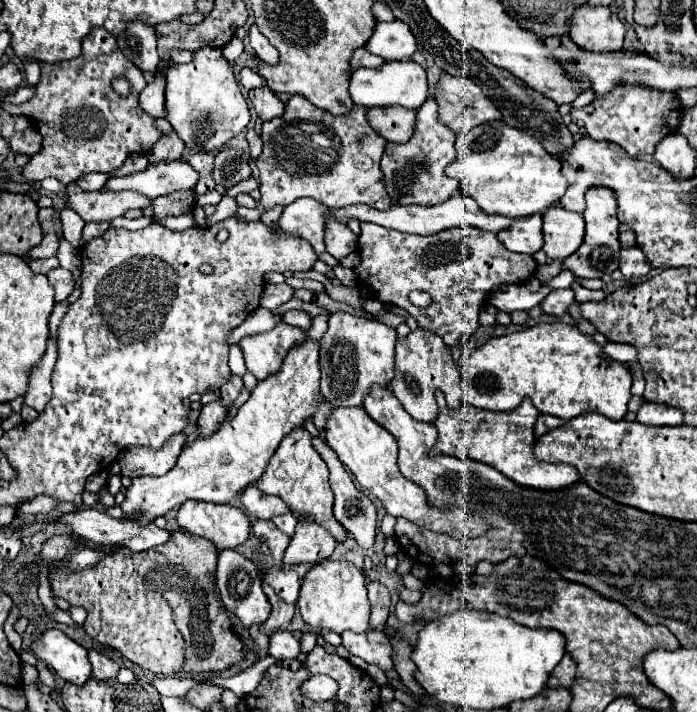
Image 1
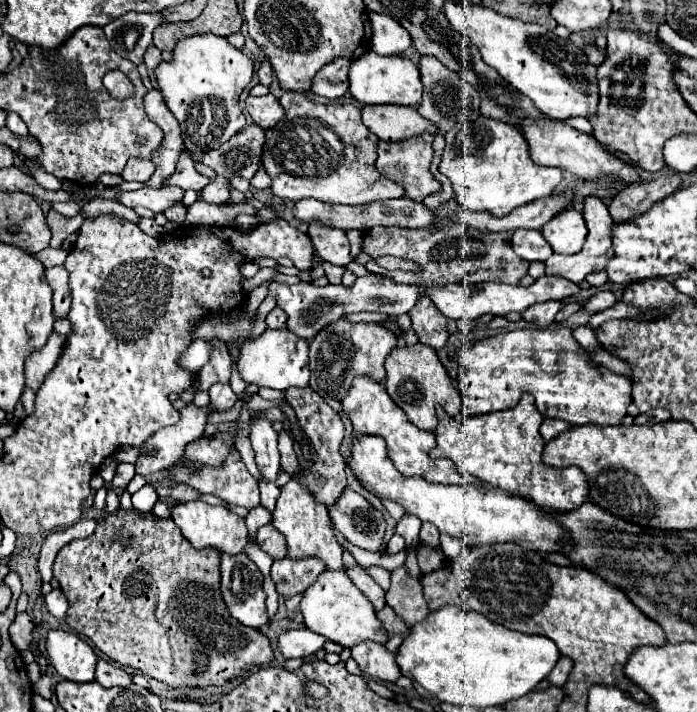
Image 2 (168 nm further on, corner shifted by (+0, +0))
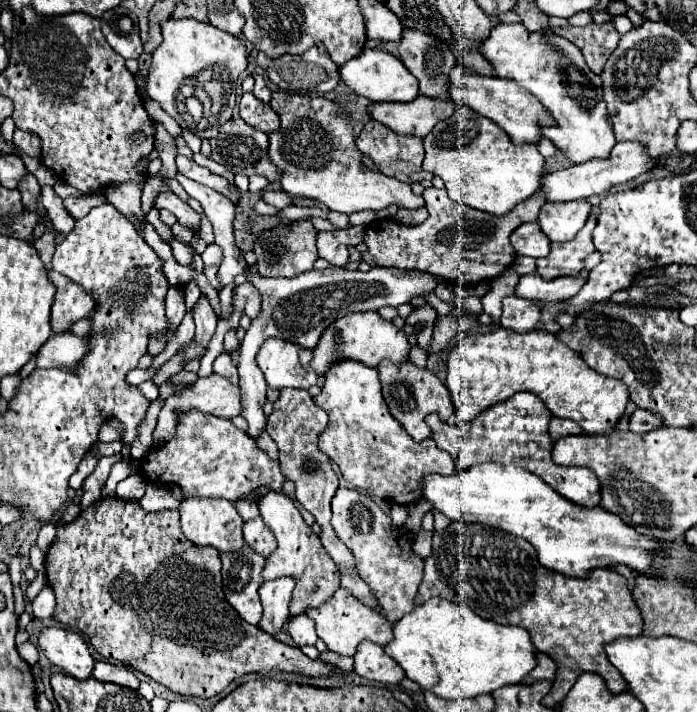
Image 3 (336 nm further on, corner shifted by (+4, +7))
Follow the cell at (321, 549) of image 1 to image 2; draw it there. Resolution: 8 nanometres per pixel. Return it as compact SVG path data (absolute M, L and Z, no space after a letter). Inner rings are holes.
M287 557L281 561L273 561L271 579L275 583L277 593L283 599L291 599L299 593L305 593L309 585L325 571L321 561L305 559L305 561L289 561Z

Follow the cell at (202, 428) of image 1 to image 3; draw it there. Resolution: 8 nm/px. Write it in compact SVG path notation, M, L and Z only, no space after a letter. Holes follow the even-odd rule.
M223 352L223 354L219 354L219 356L215 358L215 362L213 362L213 372L215 372L215 374L221 374L221 376L225 376L225 378L229 378L229 382L233 382L235 386L239 384L237 368L235 368L235 364L231 362L231 356L229 356L227 352Z

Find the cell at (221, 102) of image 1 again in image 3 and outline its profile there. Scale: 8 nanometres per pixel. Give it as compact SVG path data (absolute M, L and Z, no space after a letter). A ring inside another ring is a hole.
M193 18L167 20L161 24L161 30L163 42L153 52L147 94L151 100L159 102L159 106L175 118L181 128L199 138L215 138L219 126L233 116L237 78L247 68L247 48L239 38ZM177 94L193 94L199 100L201 110L179 110Z

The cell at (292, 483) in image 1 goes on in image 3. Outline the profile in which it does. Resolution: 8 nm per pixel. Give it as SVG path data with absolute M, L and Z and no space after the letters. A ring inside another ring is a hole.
M273 490L267 496L263 496L259 500L259 512L267 528L275 534L275 540L277 540L277 550L267 558L263 578L273 580L277 576L293 576L297 580L297 588L293 592L293 600L289 608L291 616L303 614L305 608L309 606L323 604L339 588L339 568L329 558L329 554L325 554L319 534L315 534L311 526L303 520L295 500L283 492Z

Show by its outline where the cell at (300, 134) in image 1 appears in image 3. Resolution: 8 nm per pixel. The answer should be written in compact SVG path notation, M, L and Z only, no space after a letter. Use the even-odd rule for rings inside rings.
M281 90L273 92L271 98L273 110L281 118L281 130L269 134L269 158L281 170L281 190L293 198L315 198L323 202L329 210L337 210L343 214L353 214L359 210L383 210L391 204L399 204L401 208L419 208L423 206L423 196L415 196L409 184L385 176L377 170L371 170L363 164L361 152L355 146L355 130L351 122L351 112L341 108L337 102L327 100L323 96L299 96L285 94Z

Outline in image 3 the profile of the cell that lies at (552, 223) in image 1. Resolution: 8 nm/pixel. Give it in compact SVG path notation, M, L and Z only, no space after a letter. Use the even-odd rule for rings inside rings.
M587 200L545 204L539 212L539 226L551 242L569 242L585 226L591 212Z

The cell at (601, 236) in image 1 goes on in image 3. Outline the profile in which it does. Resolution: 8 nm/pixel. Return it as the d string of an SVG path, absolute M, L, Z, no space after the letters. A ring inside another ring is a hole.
M595 214L589 216L585 228L577 234L575 240L557 244L545 258L537 258L537 272L545 280L553 280L559 276L577 276L583 270L583 260L595 252L593 246L593 228L595 228Z

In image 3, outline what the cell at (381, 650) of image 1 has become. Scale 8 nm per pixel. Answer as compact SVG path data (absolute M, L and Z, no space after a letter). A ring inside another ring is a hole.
M361 642L353 660L353 670L363 678L391 686L399 684L401 678L405 678L403 668L383 652L383 646L377 646L375 642Z

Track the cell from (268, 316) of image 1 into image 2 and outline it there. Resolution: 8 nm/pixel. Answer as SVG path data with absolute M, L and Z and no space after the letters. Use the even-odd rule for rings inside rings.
M199 339L199 341L193 341L193 343L183 351L183 355L177 359L177 365L179 365L181 369L185 369L185 371L197 373L197 371L205 365L207 359L209 359L209 343L203 341L203 339Z

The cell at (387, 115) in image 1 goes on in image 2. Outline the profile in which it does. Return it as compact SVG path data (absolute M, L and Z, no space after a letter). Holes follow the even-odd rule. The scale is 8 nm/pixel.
M365 105L363 123L383 141L401 141L421 133L435 133L435 125L419 115L417 107Z

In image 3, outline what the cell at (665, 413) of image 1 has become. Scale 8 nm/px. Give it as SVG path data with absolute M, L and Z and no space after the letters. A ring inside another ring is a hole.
M637 408L631 416L629 416L629 430L641 434L641 432L649 432L653 428L657 428L661 424L661 418L657 418L657 414L649 414L649 410L641 410Z

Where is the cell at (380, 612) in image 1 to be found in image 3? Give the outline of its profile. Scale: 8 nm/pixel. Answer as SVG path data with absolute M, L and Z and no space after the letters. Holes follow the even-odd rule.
M285 388L281 390L273 412L267 416L267 434L277 442L279 446L279 464L281 472L287 476L287 480L295 482L295 498L297 502L307 508L315 520L321 524L321 542L327 550L327 554L335 560L339 570L353 570L357 574L357 566L353 566L353 554L349 554L349 548L335 536L329 520L331 520L331 498L335 496L339 488L339 478L331 468L331 460L327 454L319 448L319 436L321 430L329 426L329 416L325 410L315 406L315 400L307 390L293 390Z

